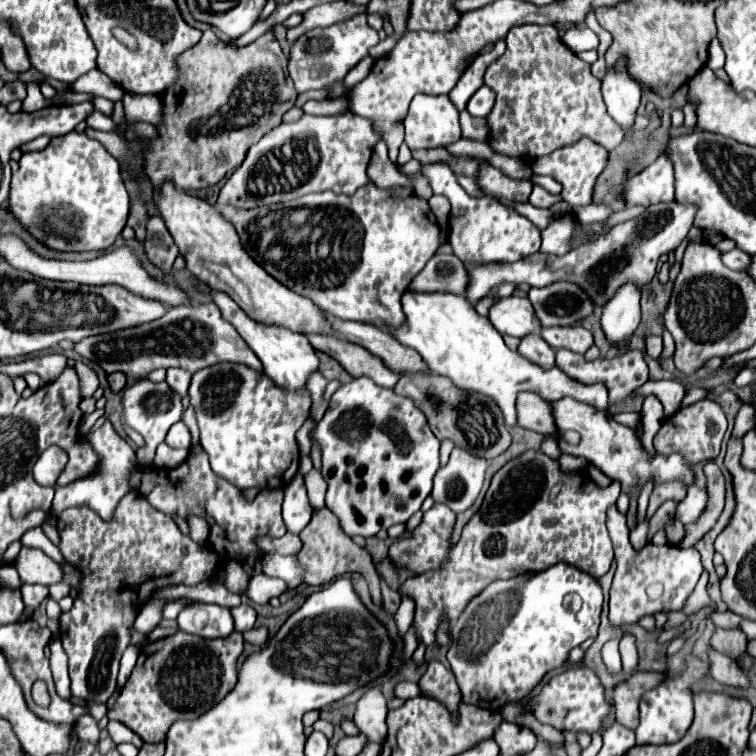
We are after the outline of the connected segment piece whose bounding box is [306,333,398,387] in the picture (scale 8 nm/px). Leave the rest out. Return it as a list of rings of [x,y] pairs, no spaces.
[[[306,335],[310,345],[316,351],[322,351],[336,359],[352,377],[368,377],[380,387],[394,387],[398,381],[398,375],[384,367],[380,359],[374,355],[368,355],[364,347],[356,347],[356,343],[348,343],[344,339],[338,339],[336,335]]]

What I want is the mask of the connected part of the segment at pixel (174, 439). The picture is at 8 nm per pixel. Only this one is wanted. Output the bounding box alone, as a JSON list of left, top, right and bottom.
[166,421,192,447]

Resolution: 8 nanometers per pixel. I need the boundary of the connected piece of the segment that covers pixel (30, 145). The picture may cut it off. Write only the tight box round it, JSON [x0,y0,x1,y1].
[20,135,50,153]

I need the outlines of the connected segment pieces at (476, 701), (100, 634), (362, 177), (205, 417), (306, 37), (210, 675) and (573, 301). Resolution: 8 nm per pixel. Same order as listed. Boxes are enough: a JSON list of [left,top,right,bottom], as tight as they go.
[[448,563,602,709],[58,493,216,701],[216,113,380,209],[190,363,312,489],[288,15,378,93],[108,631,242,743],[528,283,594,327]]

